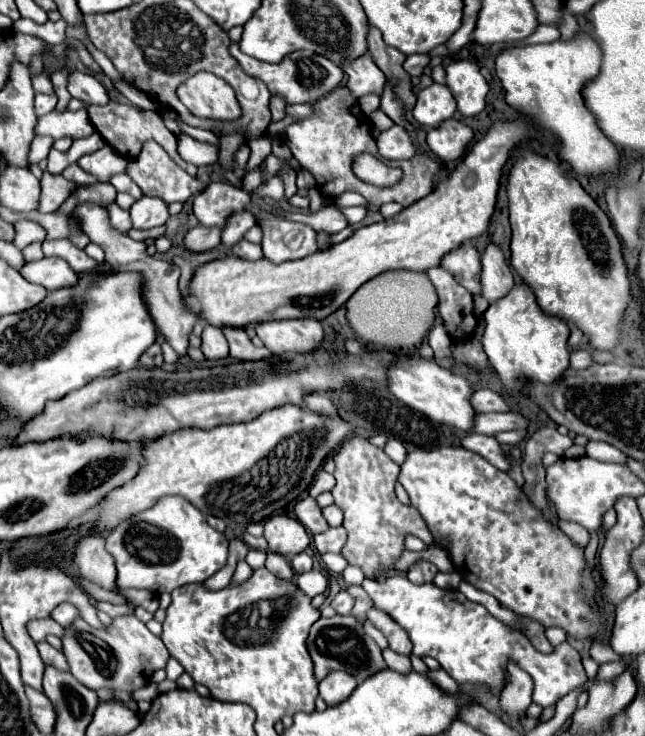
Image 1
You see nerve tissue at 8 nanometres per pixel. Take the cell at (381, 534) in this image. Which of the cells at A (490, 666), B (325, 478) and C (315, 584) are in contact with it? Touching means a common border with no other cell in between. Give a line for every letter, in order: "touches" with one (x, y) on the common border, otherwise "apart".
A: touches (379, 575)
B: touches (334, 482)
C: apart

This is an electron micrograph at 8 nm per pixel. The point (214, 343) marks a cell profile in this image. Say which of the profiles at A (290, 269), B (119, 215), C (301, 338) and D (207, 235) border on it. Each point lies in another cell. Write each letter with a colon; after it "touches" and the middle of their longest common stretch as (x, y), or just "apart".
A: touches (212, 325)
B: apart
C: apart
D: apart

